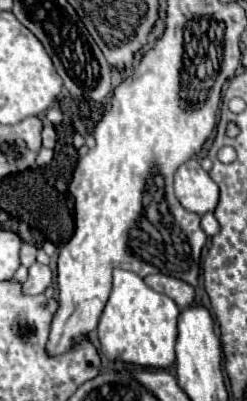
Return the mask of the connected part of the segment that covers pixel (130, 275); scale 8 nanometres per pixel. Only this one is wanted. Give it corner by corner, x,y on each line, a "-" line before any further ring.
113,270
113,290
99,318
101,352
109,360
137,364
145,368
169,368
175,362
177,340
177,304
167,296
149,288
141,276
129,270

